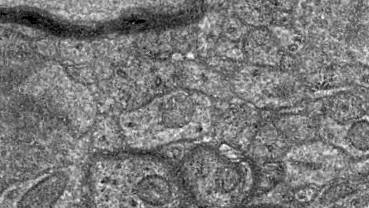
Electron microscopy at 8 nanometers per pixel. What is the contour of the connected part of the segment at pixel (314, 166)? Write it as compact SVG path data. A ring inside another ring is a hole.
M319 138L299 144L290 144L287 151L279 160L283 169L283 179L281 181L283 181L292 190L296 190L304 186L313 186L319 189L339 177L339 172L343 170L351 160L353 159L351 159L343 150Z

